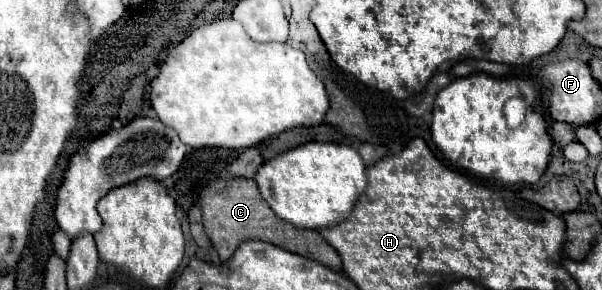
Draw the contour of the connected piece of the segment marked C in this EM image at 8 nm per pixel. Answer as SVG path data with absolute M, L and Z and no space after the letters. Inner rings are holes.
M233 178L233 180L209 182L201 190L201 210L203 210L205 230L215 250L219 252L221 262L227 262L243 240L257 238L273 246L279 246L283 250L289 250L293 254L299 254L307 260L315 260L335 272L341 272L339 254L323 240L323 236L317 230L295 230L295 226L283 222L283 218L275 218L273 210L267 206L267 202L263 202L263 196L259 194L259 188L253 180Z

